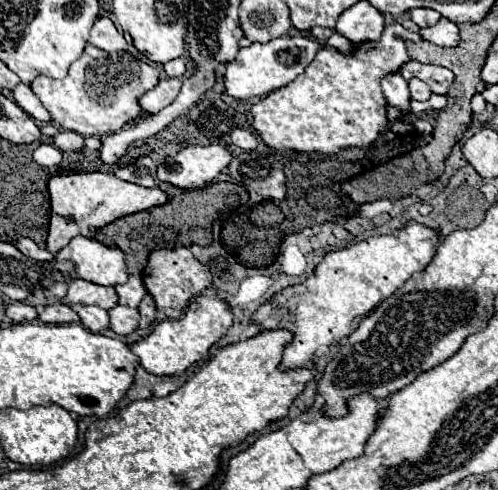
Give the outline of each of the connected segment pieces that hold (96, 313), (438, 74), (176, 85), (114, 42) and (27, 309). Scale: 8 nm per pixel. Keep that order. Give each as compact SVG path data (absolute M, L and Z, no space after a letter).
M74 306L76 314L80 316L80 322L84 324L84 328L88 328L90 332L102 332L110 326L108 322L108 312L104 308L98 306Z
M410 60L408 64L402 66L402 78L404 80L410 80L410 78L420 78L424 80L432 92L436 94L446 94L452 80L454 80L454 74L448 70L448 68L442 68L442 66L432 66L432 64L420 64L420 62L414 62Z
M180 78L160 80L152 90L148 90L146 94L142 94L142 98L138 98L138 104L140 104L142 112L158 114L162 108L170 106L176 100L180 88L182 88L182 80Z
M98 18L90 30L90 44L106 52L122 52L126 50L124 36L116 30L110 18Z
M12 302L6 306L6 316L12 322L30 322L36 320L36 308L24 302Z

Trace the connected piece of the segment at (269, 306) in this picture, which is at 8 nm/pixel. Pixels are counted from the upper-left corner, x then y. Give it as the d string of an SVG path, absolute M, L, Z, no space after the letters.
M408 222L404 228L398 230L398 234L390 236L372 236L368 240L350 244L342 250L326 252L324 258L316 264L310 278L306 278L300 284L286 286L282 292L274 294L268 302L264 302L252 316L252 324L256 324L262 330L288 330L292 334L292 340L284 348L284 356L280 362L280 370L296 370L302 366L308 366L308 362L314 360L314 354L320 346L332 346L340 340L348 338L360 324L360 320L370 314L382 300L386 300L390 294L394 294L414 272L424 270L428 262L434 258L438 248L438 232L430 230L418 222Z

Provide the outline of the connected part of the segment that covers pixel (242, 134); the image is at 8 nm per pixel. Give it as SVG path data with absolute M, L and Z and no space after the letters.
M236 128L232 132L232 144L242 148L242 150L254 150L258 146L258 140L254 134L250 134L248 130L242 130L242 128Z

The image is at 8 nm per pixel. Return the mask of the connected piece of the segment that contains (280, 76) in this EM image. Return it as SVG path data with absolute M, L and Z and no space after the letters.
M280 36L266 44L250 44L248 48L240 48L238 58L226 64L224 74L224 92L236 100L248 100L256 96L266 96L288 82L292 82L304 68L314 60L320 44L310 36Z

